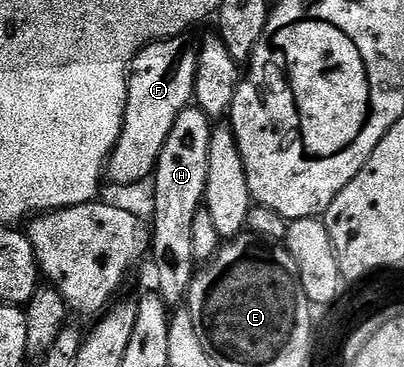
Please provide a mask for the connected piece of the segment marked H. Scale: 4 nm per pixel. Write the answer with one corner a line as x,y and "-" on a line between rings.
189,107
183,109
174,119
174,127
170,127
170,135
166,135
166,143
156,160
156,171
154,182
156,186
152,189
152,217
150,216
150,232
152,234
152,244
150,246
150,262
156,268
155,292
170,307
180,307
185,304
188,288
192,278
198,272
198,262
194,259
192,249
192,225
194,215
203,206
206,187
208,186
208,176
210,175
210,139
214,128
213,118
208,117
202,110

